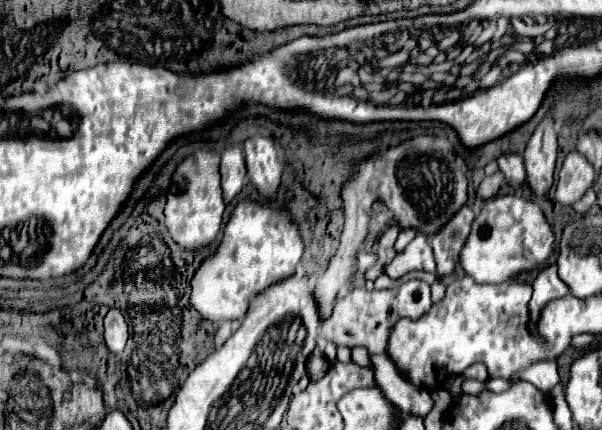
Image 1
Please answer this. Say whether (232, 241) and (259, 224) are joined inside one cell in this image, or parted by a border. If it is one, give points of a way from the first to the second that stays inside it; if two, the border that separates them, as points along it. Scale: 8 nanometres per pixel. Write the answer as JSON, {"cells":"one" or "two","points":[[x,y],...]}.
{"cells":"one","points":[[245,233]]}

